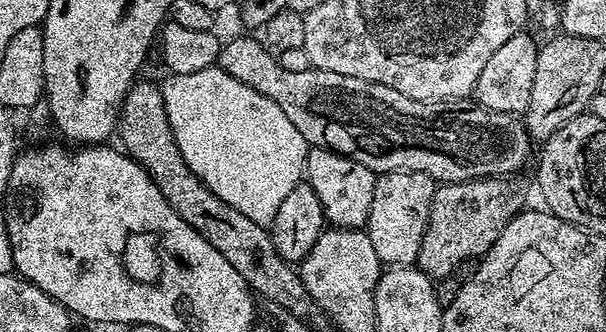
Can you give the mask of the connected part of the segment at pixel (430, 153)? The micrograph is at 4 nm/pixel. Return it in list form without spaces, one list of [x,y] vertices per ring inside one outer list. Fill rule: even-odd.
[[[241,35],[238,39],[233,39],[228,43],[228,41],[222,42],[221,44],[221,52],[219,53],[219,57],[217,58],[216,66],[223,68],[227,73],[231,73],[231,77],[235,77],[235,81],[243,81],[245,85],[250,87],[251,89],[255,89],[259,93],[263,93],[270,99],[271,101],[275,101],[275,105],[279,105],[279,109],[283,109],[283,113],[287,113],[287,121],[291,121],[291,125],[295,125],[295,129],[299,129],[299,133],[303,133],[303,137],[306,141],[309,142],[314,147],[328,147],[330,151],[337,151],[341,155],[346,155],[347,157],[351,157],[355,161],[359,161],[359,165],[367,165],[367,169],[371,169],[374,173],[384,173],[387,171],[422,171],[423,173],[427,173],[427,177],[431,177],[438,184],[443,183],[466,183],[469,179],[496,179],[498,177],[513,177],[518,174],[517,170],[520,169],[521,166],[524,165],[525,162],[529,159],[529,154],[532,153],[533,147],[535,151],[535,143],[534,140],[529,137],[529,130],[525,128],[524,122],[516,115],[508,115],[507,113],[495,113],[491,109],[487,109],[486,107],[482,107],[480,105],[472,105],[473,107],[465,107],[469,105],[462,105],[457,101],[419,101],[418,99],[412,99],[411,97],[403,97],[403,93],[398,93],[396,89],[387,89],[387,85],[379,85],[378,83],[372,83],[371,81],[363,81],[359,77],[343,77],[343,73],[327,73],[326,71],[319,71],[316,69],[310,69],[303,73],[297,72],[287,72],[281,68],[281,64],[278,63],[278,60],[275,58],[274,52],[270,51],[268,47],[265,46],[264,42],[260,38],[254,37],[252,39],[249,35]]]

